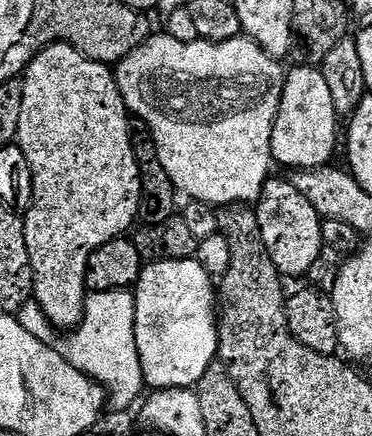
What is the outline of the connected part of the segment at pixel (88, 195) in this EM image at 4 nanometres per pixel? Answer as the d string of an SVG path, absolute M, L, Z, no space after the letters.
M63 42L44 47L28 64L27 75L22 75L21 78L23 99L17 142L24 148L75 146L75 166L54 166L47 158L34 159L31 172L33 196L30 208L25 211L23 227L35 281L34 301L39 303L52 327L67 332L78 326L83 319L83 309L89 297L89 256L93 256L93 252L101 248L101 244L124 237L136 225L139 218L141 180L139 161L135 158L131 143L131 118L115 83L112 67L105 62L94 62L92 58L87 58L81 51L74 50Z

